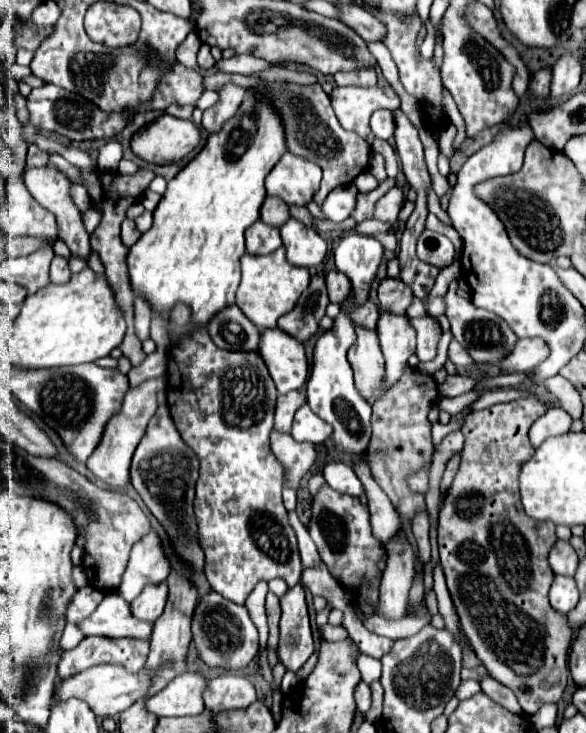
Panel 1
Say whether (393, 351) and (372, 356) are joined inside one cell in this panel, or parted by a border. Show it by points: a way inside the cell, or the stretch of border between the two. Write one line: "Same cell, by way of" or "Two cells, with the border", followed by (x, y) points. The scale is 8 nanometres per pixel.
Two cells, with the border (375, 328), (385, 359), (385, 375), (381, 387), (375, 390), (375, 400)

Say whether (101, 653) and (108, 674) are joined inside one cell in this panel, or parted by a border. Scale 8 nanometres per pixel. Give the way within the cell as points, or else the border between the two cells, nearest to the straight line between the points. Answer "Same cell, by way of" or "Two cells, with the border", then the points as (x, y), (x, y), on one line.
Two cells, with the border (58, 680), (69, 679), (90, 667), (103, 664), (118, 664), (124, 666), (132, 673), (145, 668)

